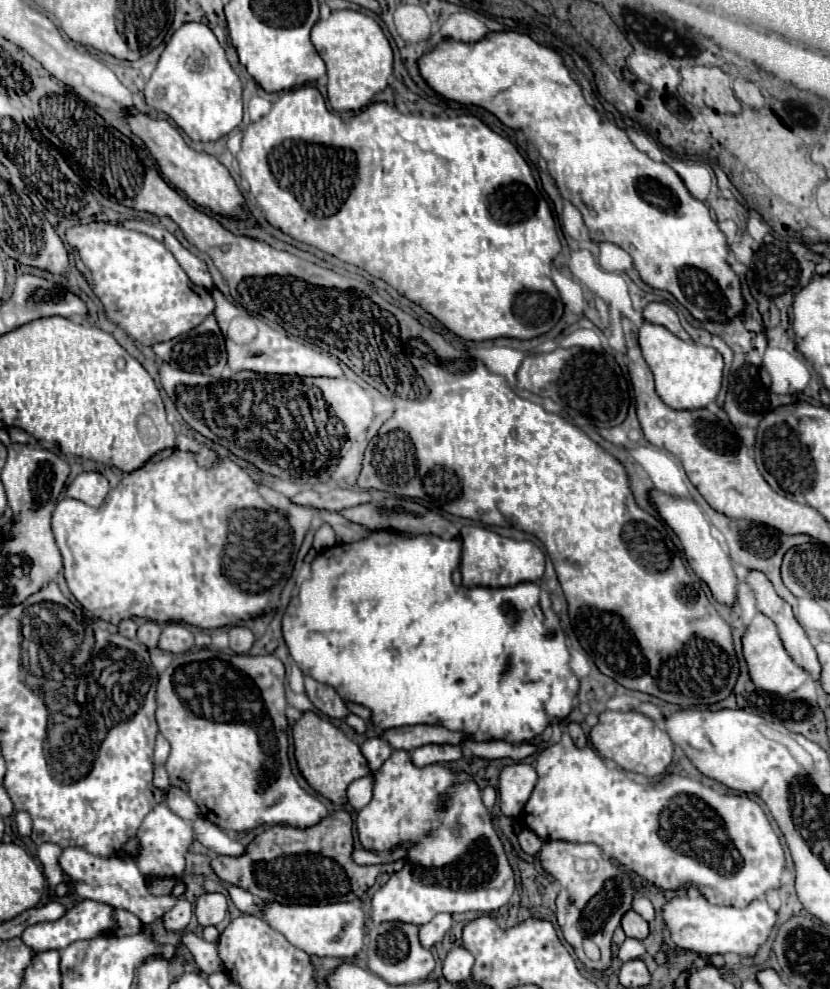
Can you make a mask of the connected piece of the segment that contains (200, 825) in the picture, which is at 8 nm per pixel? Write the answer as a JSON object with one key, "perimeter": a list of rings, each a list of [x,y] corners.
{"perimeter":[[[195,819],[193,831],[197,841],[201,841],[205,847],[219,855],[241,855],[245,851],[245,845],[241,845],[235,839],[229,839],[217,825],[213,825],[207,819]]]}

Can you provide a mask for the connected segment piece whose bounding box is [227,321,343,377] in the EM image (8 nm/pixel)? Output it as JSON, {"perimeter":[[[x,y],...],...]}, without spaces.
{"perimeter":[[[257,321],[259,333],[257,337],[247,345],[237,345],[227,339],[227,355],[229,355],[229,367],[233,371],[257,371],[267,375],[299,375],[299,377],[343,377],[343,369],[337,357],[329,353],[319,353],[311,349],[309,345],[297,343],[289,339],[287,335],[271,329],[265,321]]]}

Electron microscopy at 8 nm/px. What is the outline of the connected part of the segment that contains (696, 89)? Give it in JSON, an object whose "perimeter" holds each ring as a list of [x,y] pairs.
{"perimeter":[[[689,67],[681,69],[683,87],[691,95],[701,95],[701,101],[717,113],[739,113],[743,107],[735,99],[729,75],[719,67]]]}

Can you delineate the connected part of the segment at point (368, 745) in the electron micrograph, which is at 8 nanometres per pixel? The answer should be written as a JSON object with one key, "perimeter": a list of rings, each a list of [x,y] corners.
{"perimeter":[[[371,737],[371,739],[367,739],[361,745],[361,753],[365,755],[371,771],[375,773],[381,767],[381,763],[385,763],[389,759],[393,749],[391,749],[391,745],[383,737]]]}

